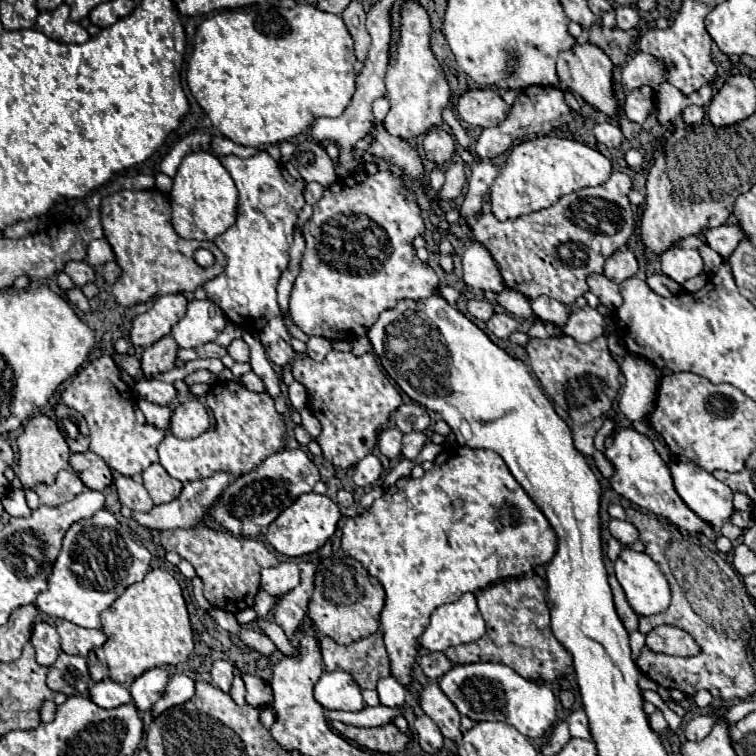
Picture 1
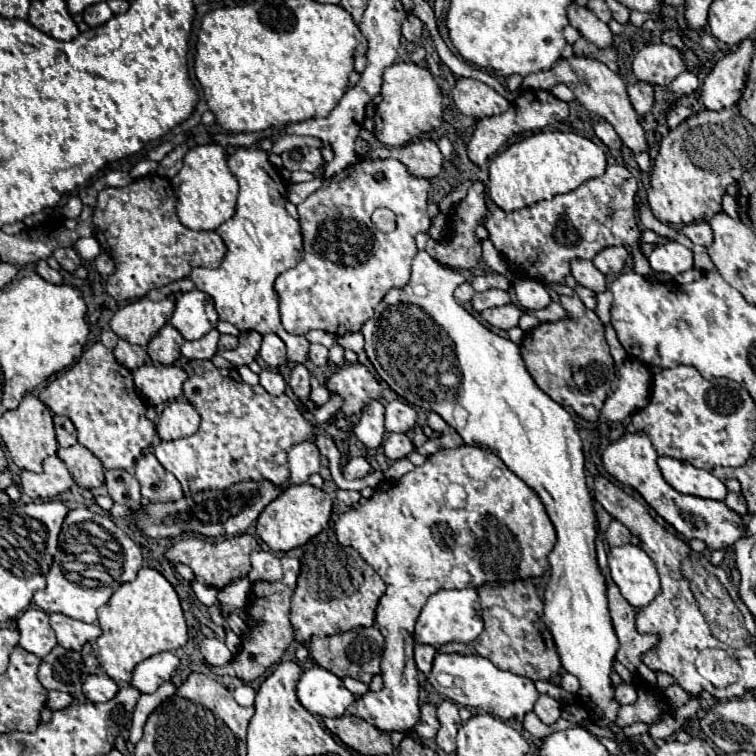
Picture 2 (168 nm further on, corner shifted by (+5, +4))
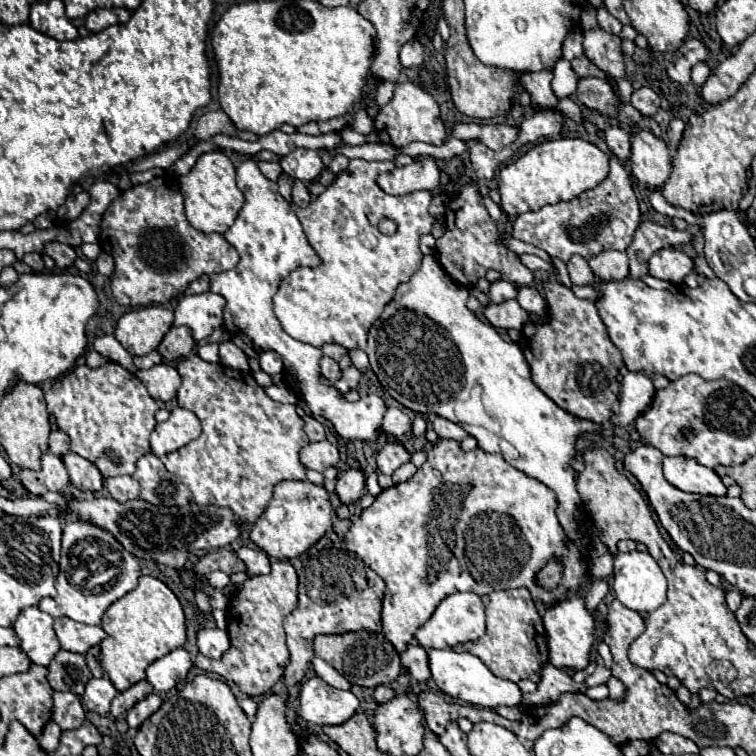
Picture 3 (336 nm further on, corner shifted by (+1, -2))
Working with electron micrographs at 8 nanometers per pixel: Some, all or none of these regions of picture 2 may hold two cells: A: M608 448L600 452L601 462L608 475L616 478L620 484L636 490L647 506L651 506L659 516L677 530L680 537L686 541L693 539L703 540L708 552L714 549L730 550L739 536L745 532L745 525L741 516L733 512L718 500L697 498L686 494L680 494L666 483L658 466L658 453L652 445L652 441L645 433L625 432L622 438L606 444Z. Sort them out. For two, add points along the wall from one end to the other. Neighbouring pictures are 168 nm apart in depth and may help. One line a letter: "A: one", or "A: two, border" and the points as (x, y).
A: one

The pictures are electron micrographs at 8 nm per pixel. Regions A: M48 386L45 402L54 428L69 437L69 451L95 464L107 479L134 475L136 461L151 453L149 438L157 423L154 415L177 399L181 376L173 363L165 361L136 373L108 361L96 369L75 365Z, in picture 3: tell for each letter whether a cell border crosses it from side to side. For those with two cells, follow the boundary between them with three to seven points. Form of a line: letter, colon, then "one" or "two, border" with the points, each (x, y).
A: two, border (135, 373), (134, 375), (155, 399), (160, 399), (167, 404)

